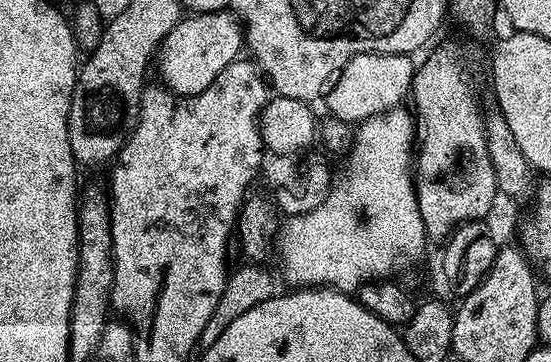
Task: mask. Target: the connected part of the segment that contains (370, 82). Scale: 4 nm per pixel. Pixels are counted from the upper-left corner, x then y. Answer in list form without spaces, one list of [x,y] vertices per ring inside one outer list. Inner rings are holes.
[[[364,53],[354,55],[346,63],[345,69],[338,72],[325,96],[324,103],[330,106],[329,114],[349,125],[357,125],[363,119],[373,115],[382,115],[385,111],[390,111],[393,107],[399,106],[403,102],[402,98],[411,94],[414,85],[414,73],[416,63],[410,55],[381,55],[380,53]]]

